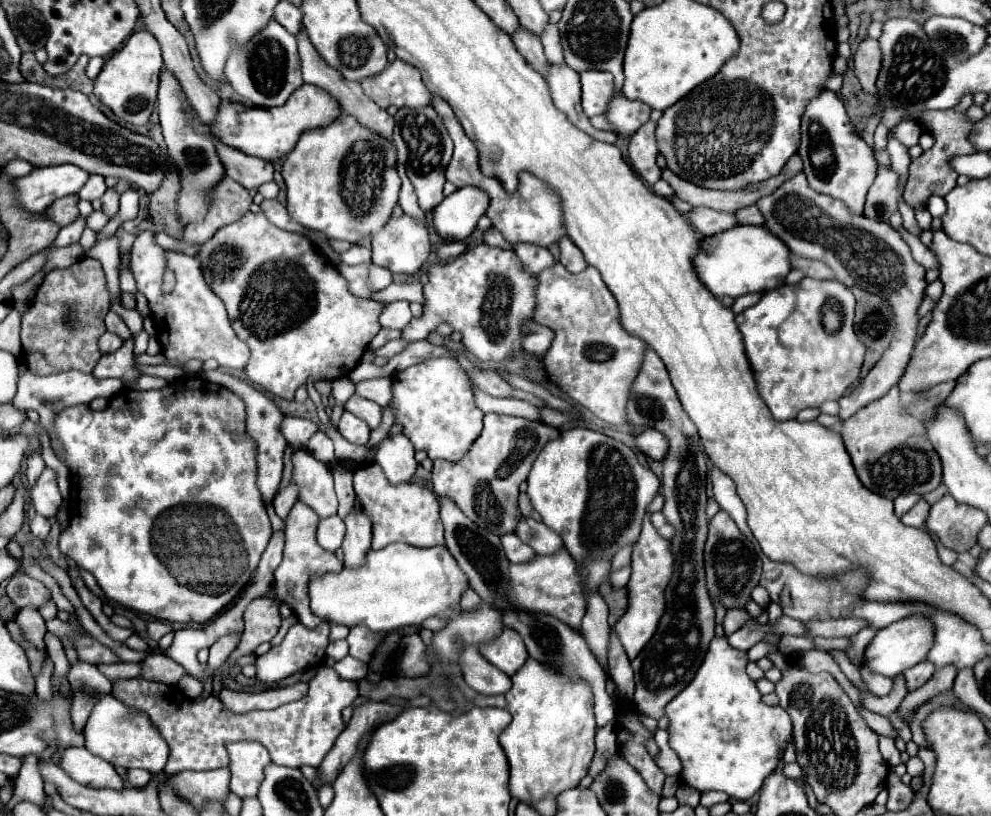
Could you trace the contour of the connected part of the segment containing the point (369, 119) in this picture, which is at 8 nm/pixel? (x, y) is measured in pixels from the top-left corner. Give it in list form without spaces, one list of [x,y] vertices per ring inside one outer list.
[[[301,27],[301,33],[299,33],[299,37],[297,37],[297,45],[299,45],[303,81],[325,89],[329,95],[333,95],[333,97],[339,101],[339,105],[343,107],[343,111],[345,111],[347,115],[353,115],[361,125],[367,125],[369,129],[375,129],[375,133],[379,133],[381,137],[387,137],[387,139],[391,141],[391,139],[393,139],[393,137],[391,137],[391,135],[393,135],[393,127],[395,127],[393,117],[391,117],[387,111],[383,111],[379,105],[375,105],[375,103],[363,93],[363,89],[361,89],[361,85],[359,85],[357,81],[347,81],[345,77],[341,77],[339,71],[331,69],[331,67],[319,57],[319,53],[317,53],[315,47],[311,45],[311,41],[309,41],[309,37],[307,37],[307,31],[305,31],[303,27]]]

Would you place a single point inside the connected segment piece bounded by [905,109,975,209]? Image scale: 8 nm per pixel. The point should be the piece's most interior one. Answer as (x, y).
(931, 174)

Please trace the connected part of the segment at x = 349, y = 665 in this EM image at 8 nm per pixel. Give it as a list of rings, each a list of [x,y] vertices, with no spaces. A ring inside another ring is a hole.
[[[345,657],[333,665],[333,669],[339,673],[339,677],[349,681],[361,681],[367,675],[367,665],[361,663],[355,657]]]

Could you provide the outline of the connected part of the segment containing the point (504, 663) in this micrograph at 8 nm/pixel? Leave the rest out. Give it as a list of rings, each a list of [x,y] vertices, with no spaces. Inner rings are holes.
[[[505,627],[503,633],[495,637],[495,641],[489,641],[487,645],[479,645],[479,653],[507,675],[513,675],[515,669],[519,669],[529,657],[521,641],[521,635],[509,627]]]

